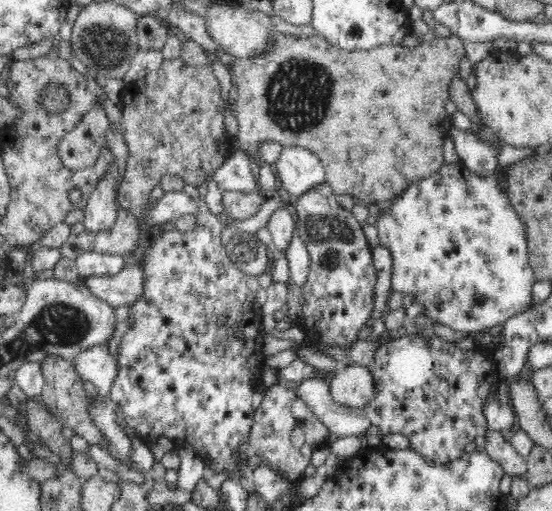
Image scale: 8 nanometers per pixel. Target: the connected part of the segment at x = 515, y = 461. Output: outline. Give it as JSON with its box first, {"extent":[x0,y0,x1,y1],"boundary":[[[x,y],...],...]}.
{"extent":[484,428,526,478],"boundary":[[[487,428],[484,433],[485,452],[494,461],[497,461],[505,473],[513,477],[524,478],[526,474],[526,459],[515,450],[503,433]]]}

